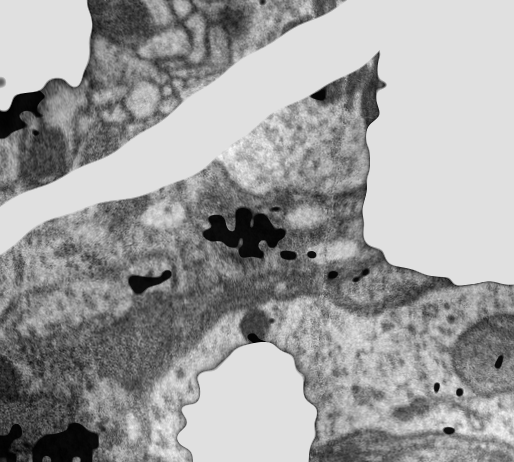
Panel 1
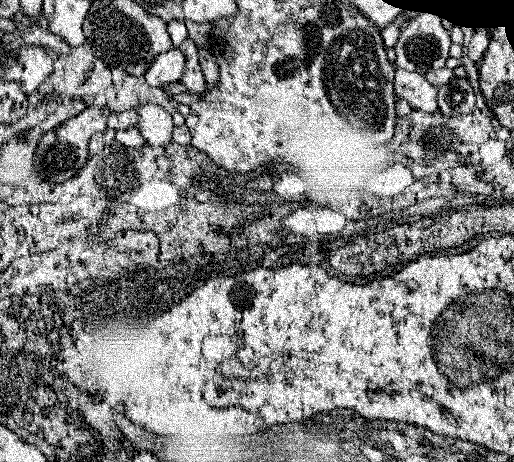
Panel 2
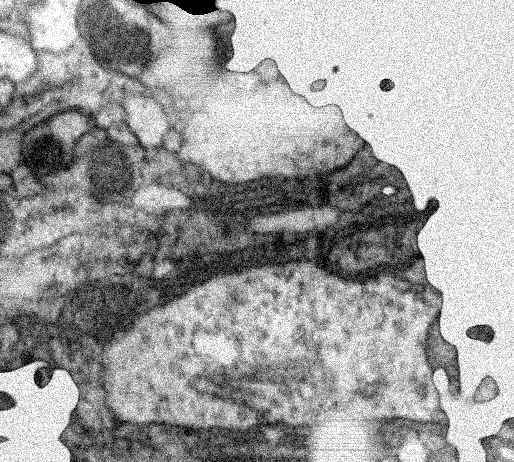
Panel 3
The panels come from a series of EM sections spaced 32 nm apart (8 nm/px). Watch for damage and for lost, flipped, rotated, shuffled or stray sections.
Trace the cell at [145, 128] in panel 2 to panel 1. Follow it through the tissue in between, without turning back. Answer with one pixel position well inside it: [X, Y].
[144, 102]

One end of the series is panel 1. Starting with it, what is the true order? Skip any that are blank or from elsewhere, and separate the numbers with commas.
1, 2, 3

